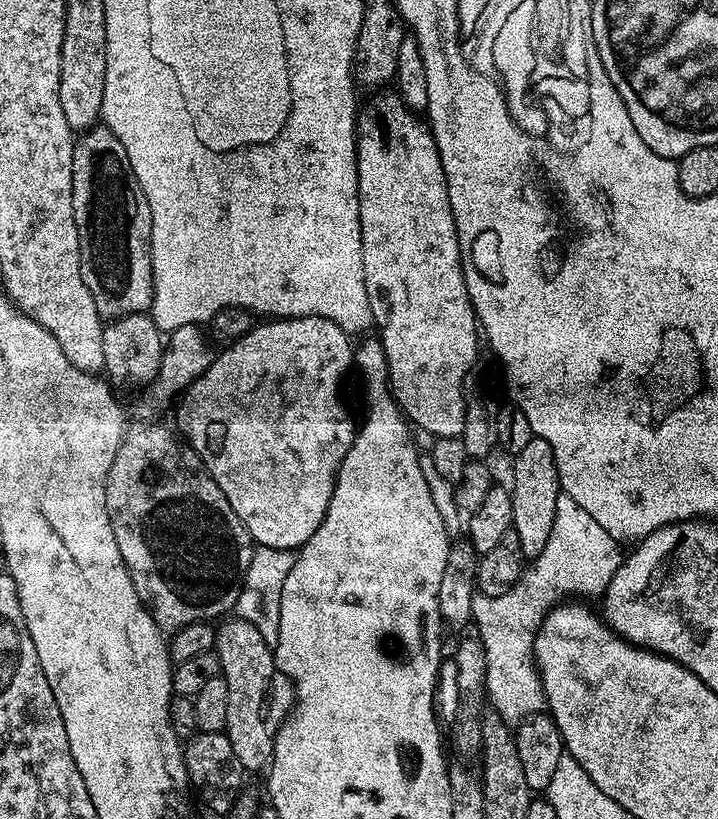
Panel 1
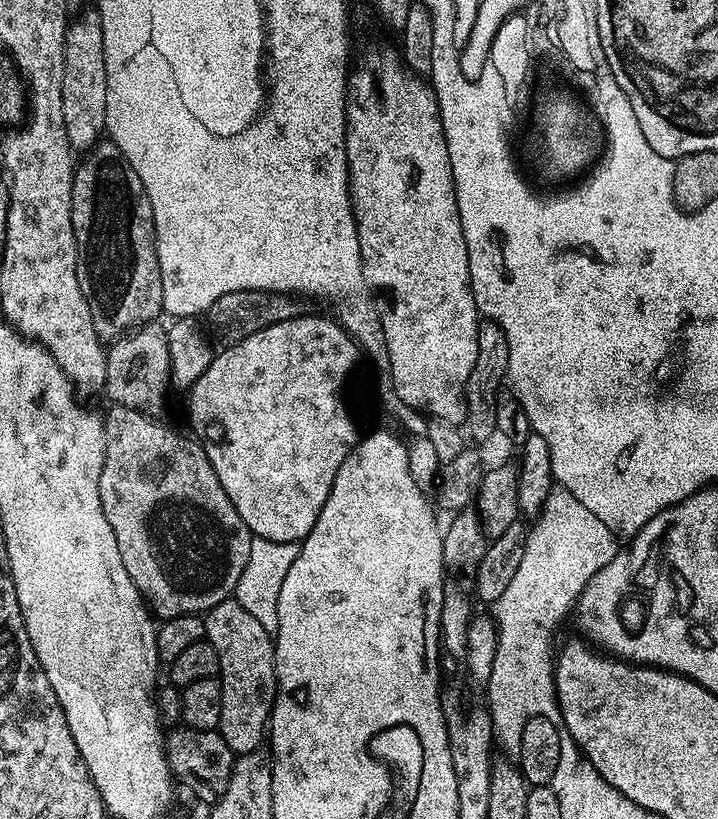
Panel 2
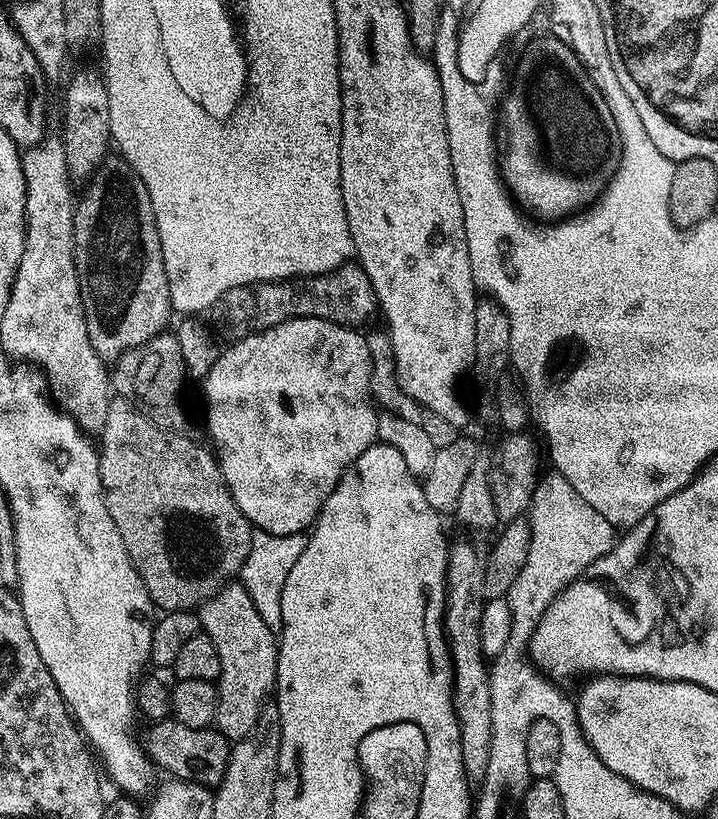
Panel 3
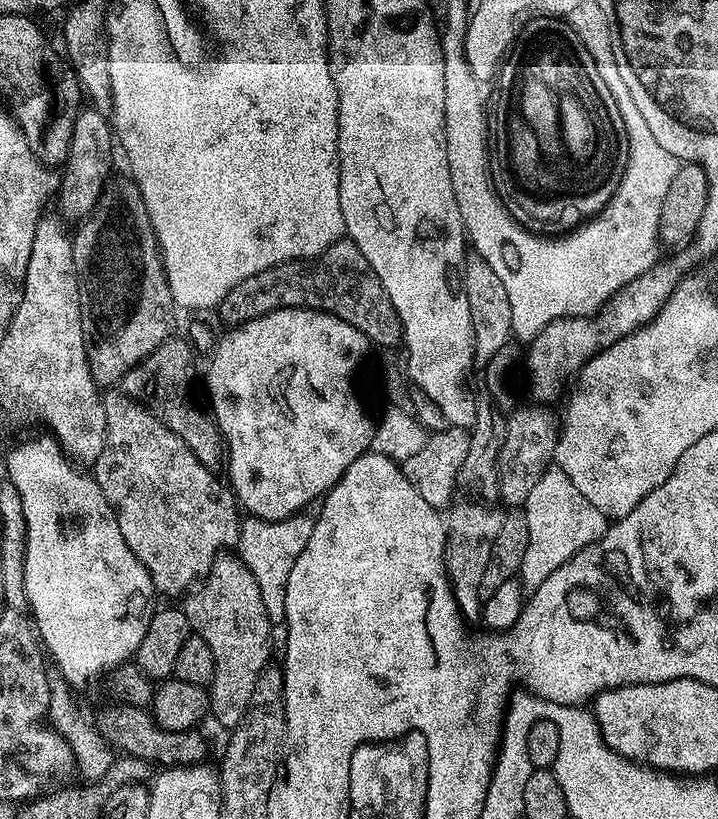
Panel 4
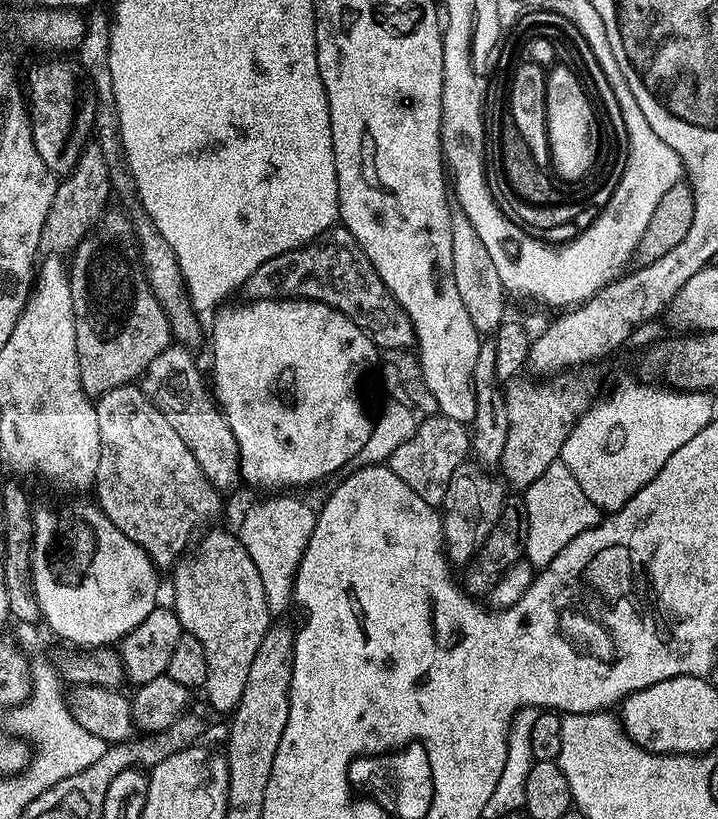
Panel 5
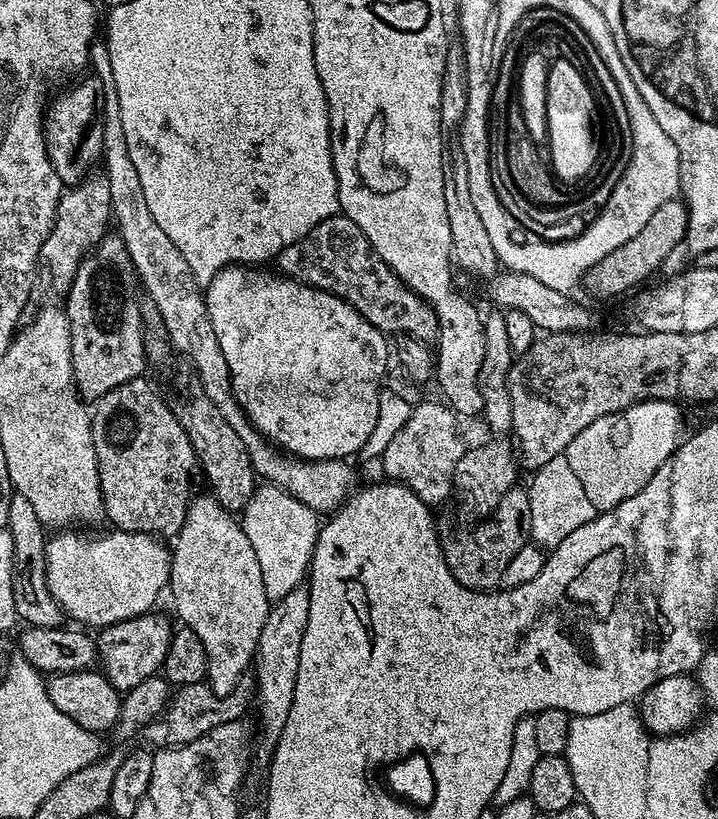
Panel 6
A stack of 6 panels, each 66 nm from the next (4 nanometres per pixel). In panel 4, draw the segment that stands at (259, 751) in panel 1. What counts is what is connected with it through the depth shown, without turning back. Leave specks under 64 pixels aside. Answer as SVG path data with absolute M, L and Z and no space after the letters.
M224 555L213 559L203 577L204 585L202 580L199 586L193 587L183 597L182 607L189 629L200 636L206 646L210 646L210 654L214 656L216 669L210 685L211 715L216 715L217 722L225 730L231 730L246 714L250 694L269 663L270 621L266 606L262 606L262 594L258 590L258 582L254 582L254 574L250 574L239 555Z

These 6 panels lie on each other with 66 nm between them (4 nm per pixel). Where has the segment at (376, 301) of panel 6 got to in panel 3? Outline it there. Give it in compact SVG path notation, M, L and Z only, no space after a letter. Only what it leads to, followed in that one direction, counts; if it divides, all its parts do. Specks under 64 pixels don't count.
M349 262L315 282L301 284L304 284L301 288L295 288L297 285L292 282L267 280L261 284L247 284L226 290L226 294L222 294L222 298L218 298L210 309L210 324L215 335L221 341L235 342L299 316L313 316L345 326L361 326L372 315L377 315L376 291L372 289L370 278L359 263Z

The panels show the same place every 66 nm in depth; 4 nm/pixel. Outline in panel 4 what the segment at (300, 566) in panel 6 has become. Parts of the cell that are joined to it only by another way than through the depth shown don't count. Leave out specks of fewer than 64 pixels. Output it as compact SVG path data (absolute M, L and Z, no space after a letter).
M297 514L285 520L263 520L249 515L240 525L240 543L238 555L244 565L254 574L254 582L258 582L258 590L262 594L262 606L266 606L269 621L280 622L284 619L286 606L286 582L290 582L290 570L294 570L294 562L306 550L306 542L310 542L310 534L314 523L311 515Z

